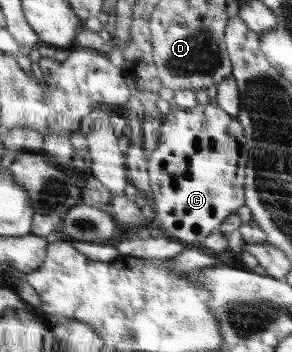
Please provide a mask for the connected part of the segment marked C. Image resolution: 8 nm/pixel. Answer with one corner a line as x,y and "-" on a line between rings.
198,103
195,107
189,109
175,107
172,113
163,116
163,122
157,132
158,137
161,135
158,140
159,145
155,146
153,153
149,154
149,161
147,161
150,191
152,192
150,202
153,204
156,218
161,222
164,236
168,239
175,239
189,245
191,243
203,243
211,232
219,231
223,221
234,215
243,205
243,177
245,177
245,163
247,163
247,139
245,139
242,125
234,114
227,113
219,104
202,105

